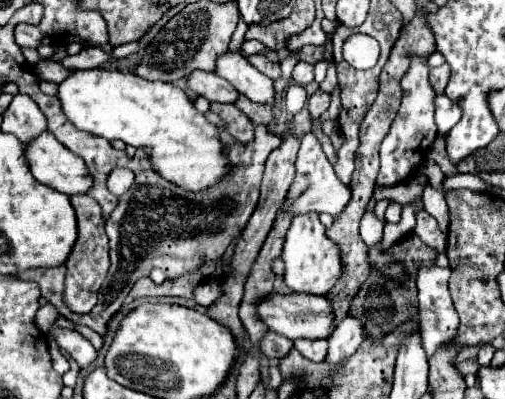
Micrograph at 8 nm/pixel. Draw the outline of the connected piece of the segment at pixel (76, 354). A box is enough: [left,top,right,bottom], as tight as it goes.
[51,327,97,369]

